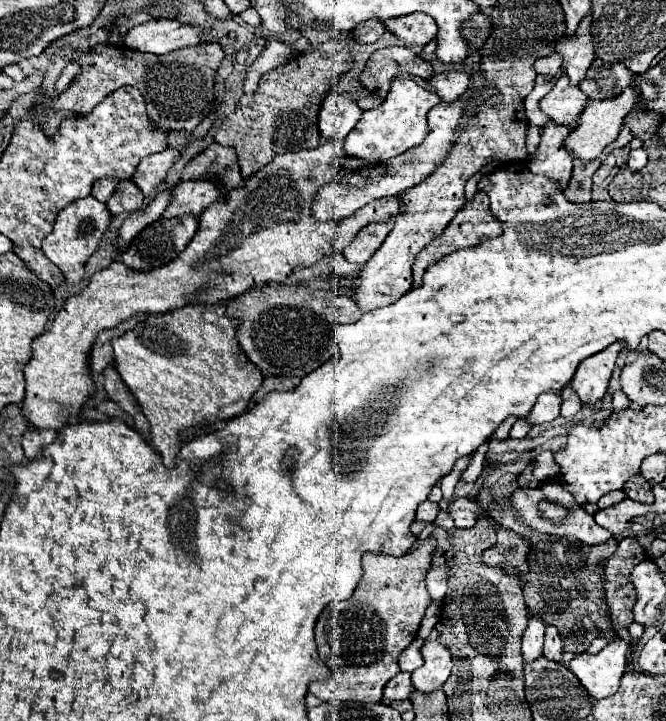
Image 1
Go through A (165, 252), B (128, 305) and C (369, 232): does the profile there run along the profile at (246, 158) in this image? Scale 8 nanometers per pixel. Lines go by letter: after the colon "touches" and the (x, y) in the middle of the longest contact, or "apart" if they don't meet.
A: apart
B: touches (283, 153)
C: apart

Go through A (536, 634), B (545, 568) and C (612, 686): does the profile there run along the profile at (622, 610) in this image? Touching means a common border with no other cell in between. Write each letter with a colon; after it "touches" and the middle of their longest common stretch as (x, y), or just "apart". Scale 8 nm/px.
A: apart
B: touches (608, 606)
C: touches (625, 640)

